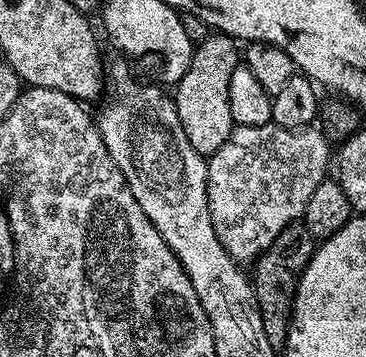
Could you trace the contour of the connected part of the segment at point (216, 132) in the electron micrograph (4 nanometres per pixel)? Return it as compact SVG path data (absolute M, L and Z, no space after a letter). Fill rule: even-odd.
M208 34L205 41L194 44L189 69L185 69L185 77L181 77L173 91L181 129L185 129L189 145L204 157L217 153L236 126L229 113L229 77L233 77L233 69L241 65L241 51L235 47L238 47L236 40L229 35Z

